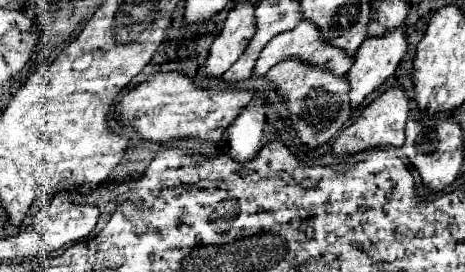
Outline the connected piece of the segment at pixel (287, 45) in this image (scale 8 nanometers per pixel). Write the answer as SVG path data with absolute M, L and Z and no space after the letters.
M302 19L300 25L294 27L292 31L284 31L280 35L276 35L276 39L272 39L272 43L268 43L268 47L264 47L264 51L260 53L260 59L256 61L254 75L266 75L276 63L280 63L286 57L300 57L308 63L328 67L336 75L344 75L344 71L348 71L354 63L354 57L344 55L344 51L340 51L340 47L328 47L328 43L320 43L320 31L316 31L316 25L308 23L308 19Z

